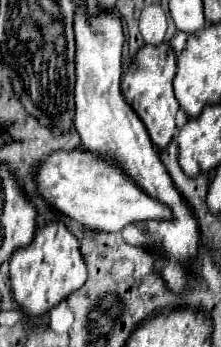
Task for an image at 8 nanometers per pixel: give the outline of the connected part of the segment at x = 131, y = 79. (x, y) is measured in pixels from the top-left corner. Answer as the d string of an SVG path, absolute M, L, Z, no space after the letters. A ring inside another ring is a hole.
M162 42L158 46L142 46L128 72L122 76L122 94L126 102L134 108L134 112L144 122L150 140L158 150L166 148L166 140L172 140L172 134L176 130L174 116L178 112L178 100L172 90L172 78L176 74L176 56L168 42Z

